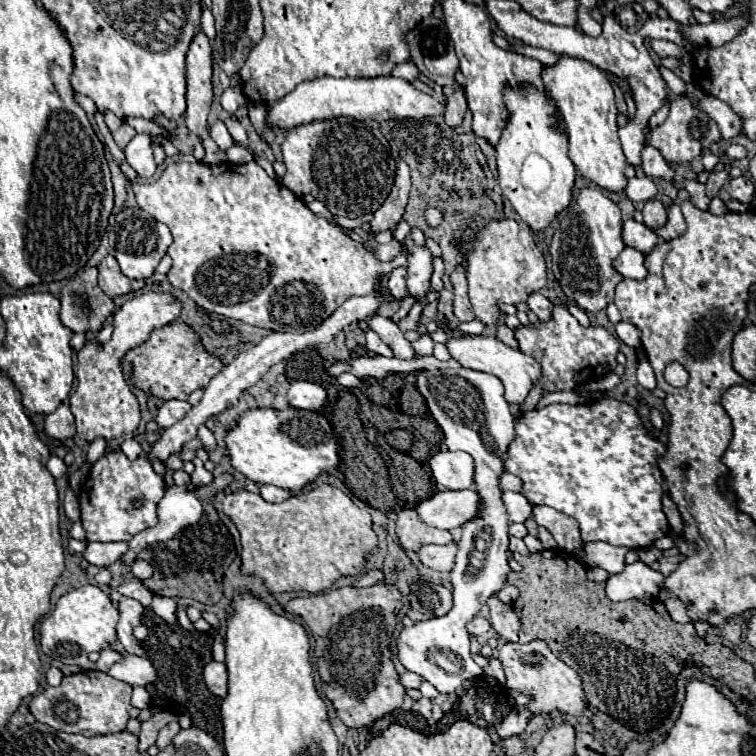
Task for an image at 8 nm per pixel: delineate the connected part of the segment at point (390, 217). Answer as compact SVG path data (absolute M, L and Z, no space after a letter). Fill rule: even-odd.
M398 160L396 182L392 186L392 192L384 200L384 204L374 212L374 218L370 220L370 236L396 228L396 224L402 220L408 202L408 192L410 192L410 172L404 160Z

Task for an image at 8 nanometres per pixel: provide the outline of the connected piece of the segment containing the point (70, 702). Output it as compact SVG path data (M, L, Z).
M86 670L72 676L64 676L62 684L52 688L44 688L38 692L30 702L30 712L42 724L52 726L56 732L68 734L84 734L84 736L98 736L98 734L114 734L126 728L130 720L130 696L132 688L124 682L110 678L98 670Z

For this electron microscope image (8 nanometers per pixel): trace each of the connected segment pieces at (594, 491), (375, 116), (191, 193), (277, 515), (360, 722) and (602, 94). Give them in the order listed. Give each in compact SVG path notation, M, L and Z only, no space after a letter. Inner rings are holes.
M596 400L590 404L550 404L542 410L530 410L516 420L516 438L504 456L506 472L516 474L524 486L522 494L534 506L550 506L578 520L584 542L602 540L612 546L648 548L656 540L670 534L668 520L662 512L664 478L658 468L658 456L666 446L660 440L648 438L636 410L618 400Z
M380 76L380 78L316 78L298 84L292 92L288 92L282 100L278 100L270 112L266 114L266 124L278 126L282 130L296 128L300 124L308 124L314 120L326 120L336 116L352 116L358 120L400 120L400 118L430 118L436 114L444 114L444 104L434 100L432 96L416 90L410 82L396 76Z
M198 160L194 162L176 162L176 164L170 164L162 176L156 180L156 182L150 182L150 184L136 184L136 182L130 182L130 188L134 190L136 194L136 202L138 206L152 214L158 222L164 222L172 236L174 236L174 242L170 244L168 248L168 254L172 256L174 264L172 268L168 270L168 280L172 286L176 288L182 288L200 308L208 310L208 312L216 312L216 314L222 314L226 318L234 318L234 320L242 320L246 324L252 324L252 326L258 326L258 328L268 328L268 330L274 330L274 332L308 332L312 328L316 328L318 324L322 324L338 306L342 306L344 300L352 298L352 296L364 296L364 294L372 294L376 290L376 284L380 280L382 274L388 274L392 272L392 268L398 268L398 266L404 266L408 264L408 252L404 248L400 248L400 252L396 254L394 260L382 264L378 262L362 244L354 242L346 232L344 228L336 226L336 224L330 224L326 218L322 216L316 216L296 194L292 194L286 186L282 186L280 182L276 182L276 178L270 178L254 160L252 162L246 162L246 164L240 164L240 166L232 166L232 162L224 162L222 166L206 166Z
M318 484L280 504L270 504L260 494L238 490L222 498L222 510L240 532L242 574L258 576L272 594L322 592L342 576L360 574L364 554L376 548L370 514L330 484Z
M384 580L370 588L342 586L318 596L298 596L284 606L310 628L324 694L348 728L372 726L374 720L402 706L406 688L398 680L390 654L390 638L402 606L402 594ZM380 684L384 690L378 688Z
M560 56L560 62L556 66L544 68L542 80L566 124L570 140L568 156L574 162L576 170L600 188L606 188L610 192L622 192L626 188L624 168L628 166L628 162L618 140L618 110L614 102L614 90L606 72L586 60Z

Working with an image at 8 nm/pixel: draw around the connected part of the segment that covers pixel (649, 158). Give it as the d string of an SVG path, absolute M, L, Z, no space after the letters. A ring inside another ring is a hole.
M650 144L642 150L642 170L652 178L664 178L666 182L674 182L674 170L668 166L660 150Z

